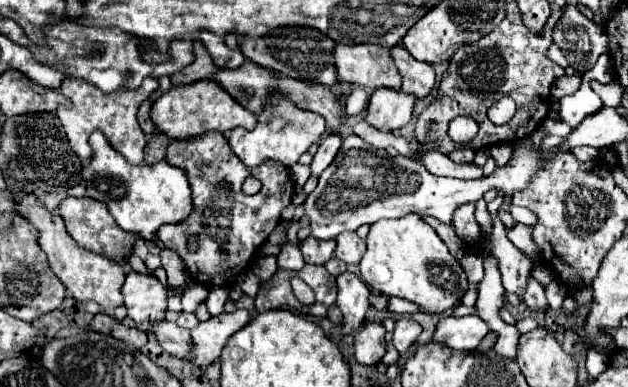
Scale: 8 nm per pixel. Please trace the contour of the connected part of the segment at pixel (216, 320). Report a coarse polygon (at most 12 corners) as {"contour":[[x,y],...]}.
{"contour":[[248,309],[222,313],[192,329],[194,359],[208,367],[250,321]]}

